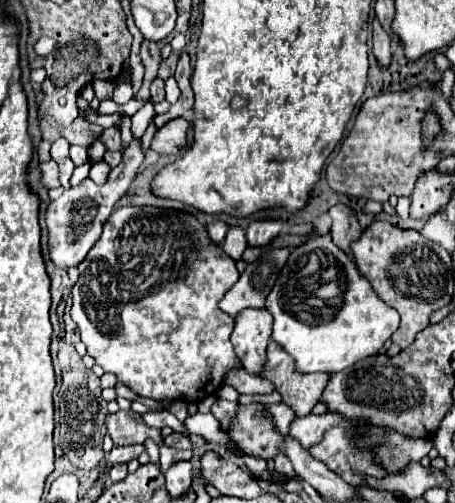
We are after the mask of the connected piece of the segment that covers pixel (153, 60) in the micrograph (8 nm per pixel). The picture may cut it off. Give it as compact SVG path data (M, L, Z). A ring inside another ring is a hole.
M170 36L158 44L154 42L142 42L142 50L140 50L140 56L142 56L142 64L146 68L146 74L144 74L144 80L152 82L156 78L156 72L158 72L158 64L160 64L160 48L164 44L170 42Z

